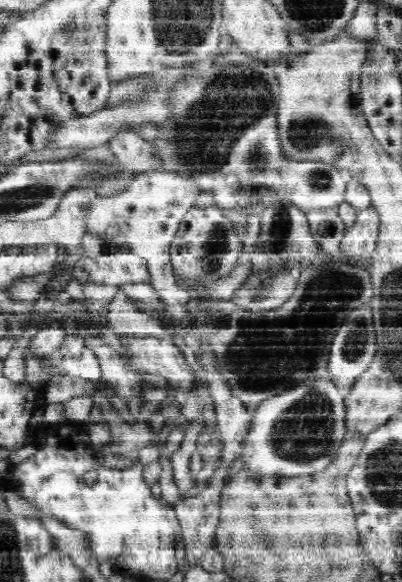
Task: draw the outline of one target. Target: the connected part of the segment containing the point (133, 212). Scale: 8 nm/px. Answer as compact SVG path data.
M156 171L143 172L136 174L130 185L121 193L116 193L113 197L98 197L96 201L92 201L86 209L86 232L99 235L108 241L108 243L116 243L119 248L132 250L135 254L140 255L147 265L147 270L152 275L152 287L156 289L156 293L162 297L164 303L182 303L182 289L178 289L178 285L174 285L174 275L172 275L173 265L170 263L170 246L175 236L182 217L188 213L188 210L198 199L200 188L198 183L192 176L184 176L177 171Z

